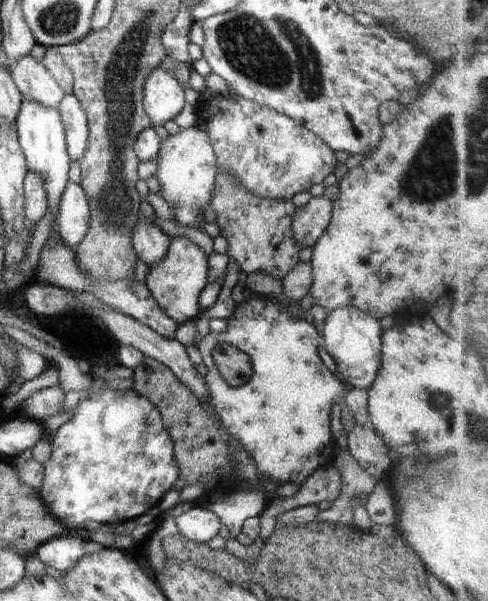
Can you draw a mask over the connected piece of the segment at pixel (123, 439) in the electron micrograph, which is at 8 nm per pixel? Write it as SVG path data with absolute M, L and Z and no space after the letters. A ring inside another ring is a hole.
M100 382L97 393L93 393L93 395L87 397L87 391L85 391L82 395L75 409L73 418L69 422L62 424L51 438L52 451L49 460L43 462L43 483L41 483L39 490L36 490L39 493L39 498L41 498L41 502L45 504L45 508L49 510L49 514L51 514L53 518L57 518L57 522L61 522L61 524L65 524L65 526L77 530L83 529L83 524L85 524L87 520L93 520L93 522L97 522L101 525L119 525L129 520L139 518L145 515L147 510L159 506L165 494L174 488L176 480L179 479L178 464L174 458L174 446L169 436L170 432L165 430L162 416L158 408L152 402L149 402L147 398L137 394L132 388L119 390L111 389L103 386L103 383Z

